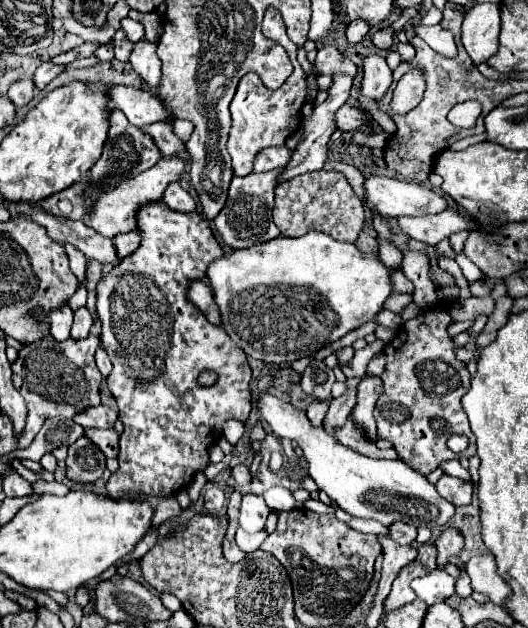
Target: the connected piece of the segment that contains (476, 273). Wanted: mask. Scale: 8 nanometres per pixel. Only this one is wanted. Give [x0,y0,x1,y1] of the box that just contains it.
[455,253,485,283]

